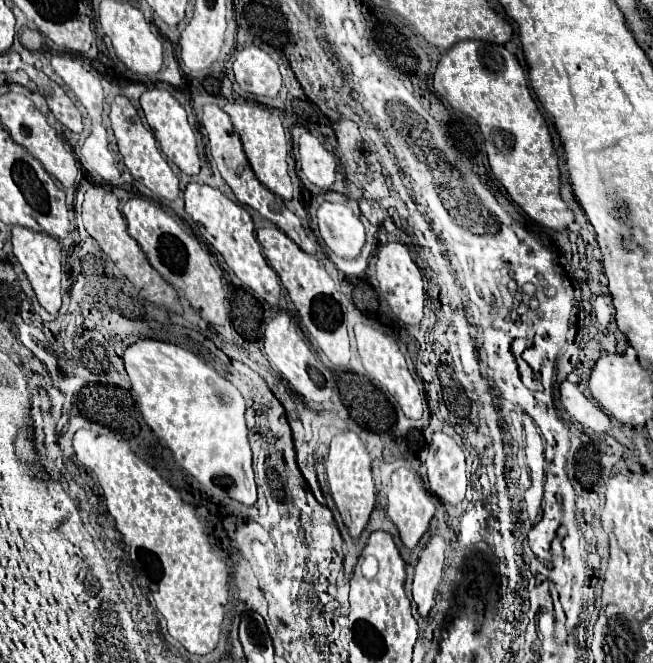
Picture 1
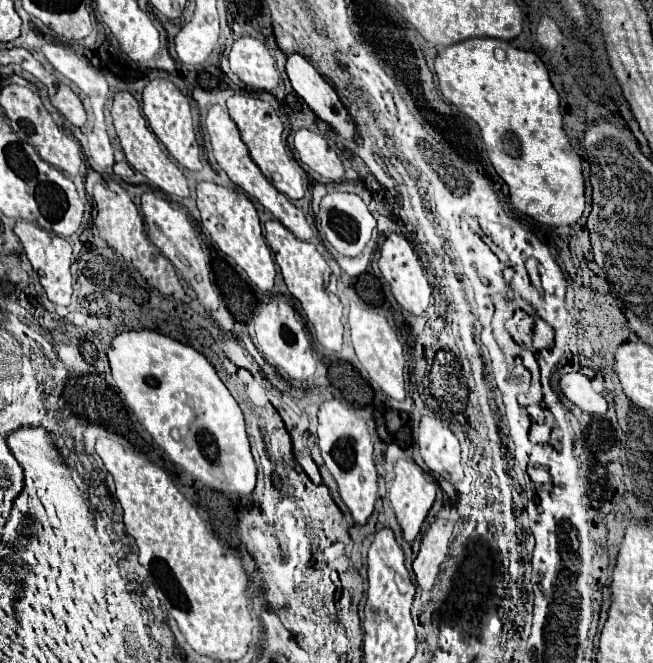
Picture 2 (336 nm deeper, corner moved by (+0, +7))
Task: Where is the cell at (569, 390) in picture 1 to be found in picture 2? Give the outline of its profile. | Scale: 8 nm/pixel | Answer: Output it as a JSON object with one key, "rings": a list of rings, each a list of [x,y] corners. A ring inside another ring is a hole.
{"rings":[[[580,372],[564,374],[560,378],[560,390],[568,400],[572,400],[584,412],[606,414],[606,410],[608,410],[608,404],[604,400],[604,396],[594,392],[590,380]]]}

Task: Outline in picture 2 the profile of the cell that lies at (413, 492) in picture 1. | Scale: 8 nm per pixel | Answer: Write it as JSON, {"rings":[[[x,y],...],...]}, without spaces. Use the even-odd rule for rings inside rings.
{"rings":[[[404,458],[404,460],[398,460],[394,464],[394,482],[388,490],[388,500],[394,508],[394,514],[396,514],[396,520],[402,528],[402,534],[404,534],[404,540],[406,542],[412,542],[420,528],[422,528],[422,522],[424,518],[428,516],[428,510],[432,508],[434,504],[434,498],[436,498],[436,490],[438,490],[438,482],[434,480],[434,476],[426,470],[422,470],[412,458]]]}

